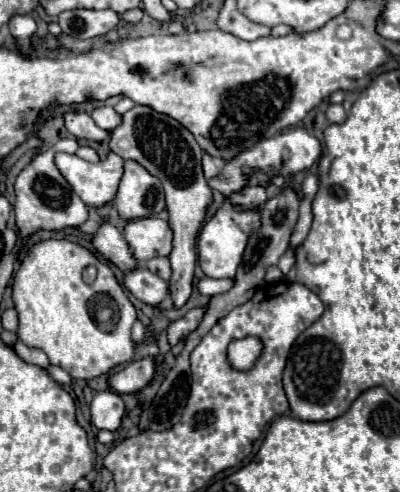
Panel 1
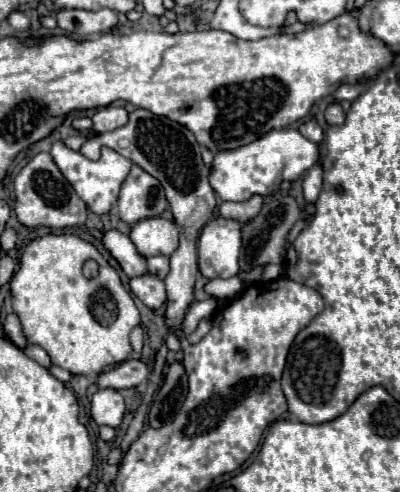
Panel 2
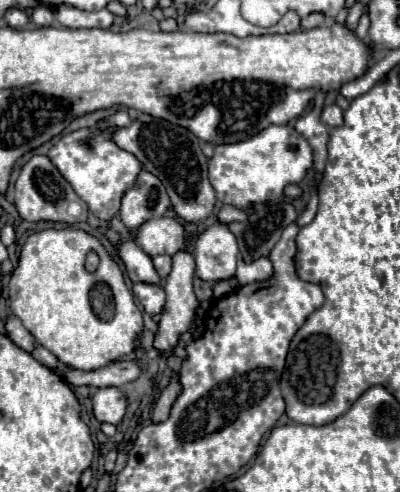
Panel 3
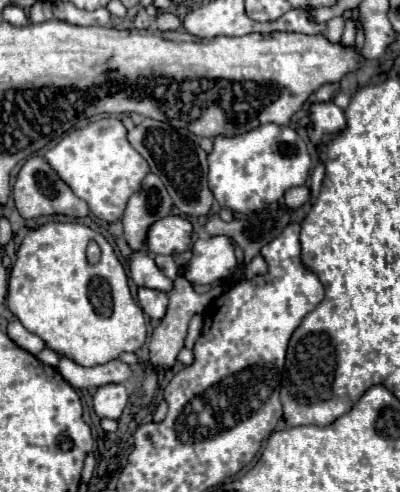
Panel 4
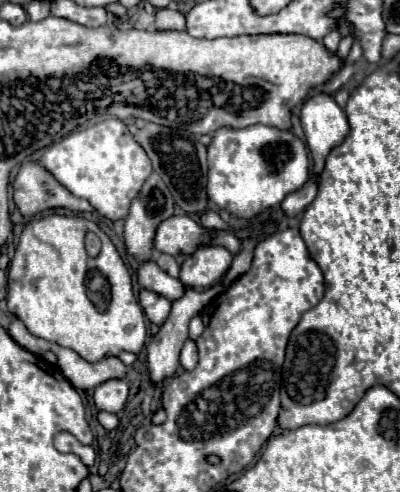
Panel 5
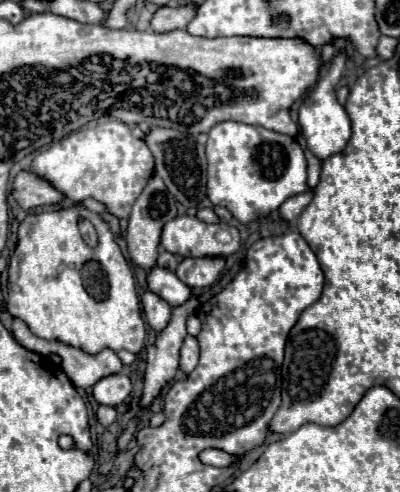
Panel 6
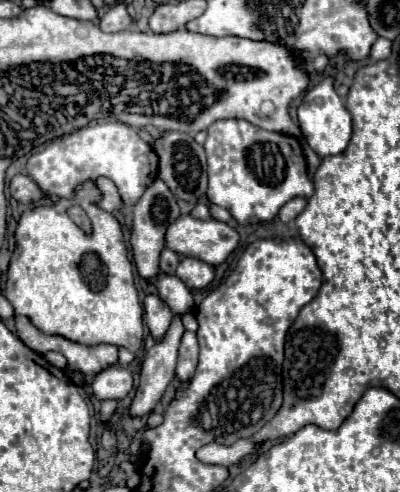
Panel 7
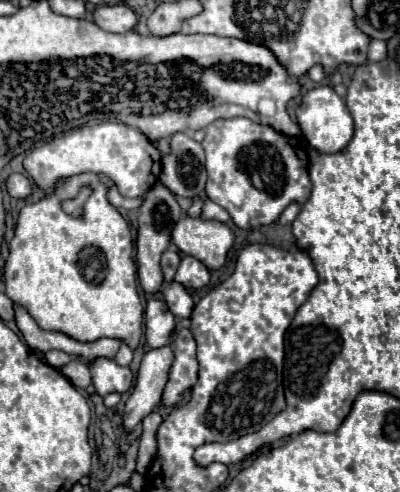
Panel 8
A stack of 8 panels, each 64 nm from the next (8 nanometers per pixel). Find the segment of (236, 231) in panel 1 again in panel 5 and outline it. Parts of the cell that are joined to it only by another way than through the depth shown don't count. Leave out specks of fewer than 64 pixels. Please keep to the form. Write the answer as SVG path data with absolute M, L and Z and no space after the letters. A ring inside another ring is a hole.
M200 246L180 268L180 282L190 288L210 288L232 264L232 254L224 246Z

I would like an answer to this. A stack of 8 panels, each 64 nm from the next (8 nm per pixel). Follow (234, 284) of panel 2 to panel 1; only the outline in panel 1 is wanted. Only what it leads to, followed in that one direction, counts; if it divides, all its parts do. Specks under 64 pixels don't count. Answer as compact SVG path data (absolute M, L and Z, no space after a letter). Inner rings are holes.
M202 278L198 282L198 292L204 296L214 296L214 294L222 294L226 290L232 288L232 280L214 280L214 278Z

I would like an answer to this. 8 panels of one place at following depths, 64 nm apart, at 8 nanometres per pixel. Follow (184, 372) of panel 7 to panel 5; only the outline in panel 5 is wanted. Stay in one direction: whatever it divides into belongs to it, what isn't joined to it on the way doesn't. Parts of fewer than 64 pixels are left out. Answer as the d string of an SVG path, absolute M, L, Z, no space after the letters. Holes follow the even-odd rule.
M188 340L182 348L182 354L180 354L180 364L186 368L186 370L192 370L198 362L198 354L196 354L196 344L192 340Z

